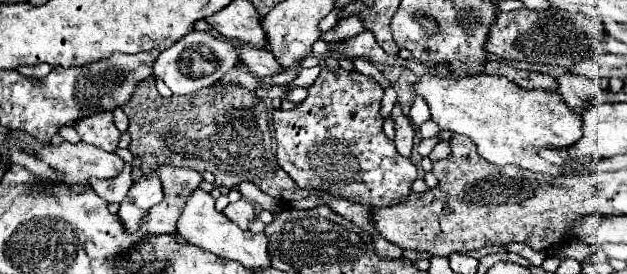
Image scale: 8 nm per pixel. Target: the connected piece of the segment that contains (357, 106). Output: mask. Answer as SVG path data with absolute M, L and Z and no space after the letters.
M322 67L318 79L308 87L308 97L300 101L294 109L284 111L276 109L272 123L276 131L276 161L278 165L294 179L300 189L318 189L330 193L332 197L342 197L354 203L370 205L370 207L388 207L410 195L410 185L418 177L416 165L402 157L394 141L390 141L382 131L382 115L380 115L380 99L382 87L372 77L366 77L358 71L336 69L330 71Z

